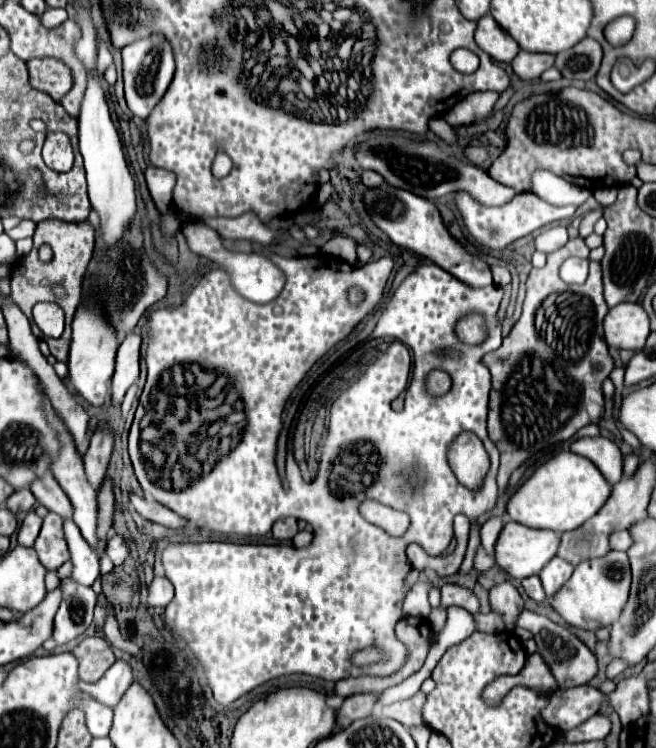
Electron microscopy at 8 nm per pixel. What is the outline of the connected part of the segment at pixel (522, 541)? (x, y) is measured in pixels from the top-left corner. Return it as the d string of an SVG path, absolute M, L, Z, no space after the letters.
M507 521L503 527L503 533L499 535L497 549L495 549L495 561L501 565L513 579L525 579L531 575L539 575L541 569L557 555L561 545L561 535L555 531L539 531L525 527L517 521Z

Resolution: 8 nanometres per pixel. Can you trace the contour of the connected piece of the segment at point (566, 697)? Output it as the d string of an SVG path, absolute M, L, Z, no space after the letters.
M591 685L557 689L551 695L551 705L543 711L543 719L559 731L569 731L597 713L603 695Z

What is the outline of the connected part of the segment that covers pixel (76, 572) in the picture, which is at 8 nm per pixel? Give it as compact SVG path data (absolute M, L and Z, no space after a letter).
M63 519L63 531L71 553L69 561L73 563L71 579L81 585L93 585L93 581L99 577L99 559L95 551L87 545L87 541L83 541L73 519Z

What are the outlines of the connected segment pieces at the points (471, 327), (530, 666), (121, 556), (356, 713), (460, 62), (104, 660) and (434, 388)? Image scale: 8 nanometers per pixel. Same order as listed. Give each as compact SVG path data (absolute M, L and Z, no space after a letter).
M471 313L455 325L455 333L457 333L459 341L463 341L467 345L481 345L487 339L489 329L487 329L487 323L481 315Z
M541 653L529 655L527 665L521 669L519 675L513 677L513 681L515 681L515 685L531 685L535 689L547 689L547 691L557 689L557 681L555 681L549 665L541 657Z
M115 535L115 537L111 537L111 539L107 541L105 553L107 553L109 559L113 561L113 565L121 565L121 563L125 561L125 557L129 555L129 545L127 545L127 541L125 541L123 537Z
M351 695L343 701L341 709L337 711L337 717L347 717L351 721L357 721L357 719L363 719L367 715L371 715L373 707L377 703L377 695Z
M457 49L451 55L451 63L459 73L473 73L479 67L479 57L473 51Z
M99 637L83 639L73 649L73 655L79 659L79 675L83 681L99 681L103 673L115 663L111 645Z
M431 371L427 375L427 381L425 381L425 387L431 395L443 395L451 389L451 377L445 373L445 371Z

